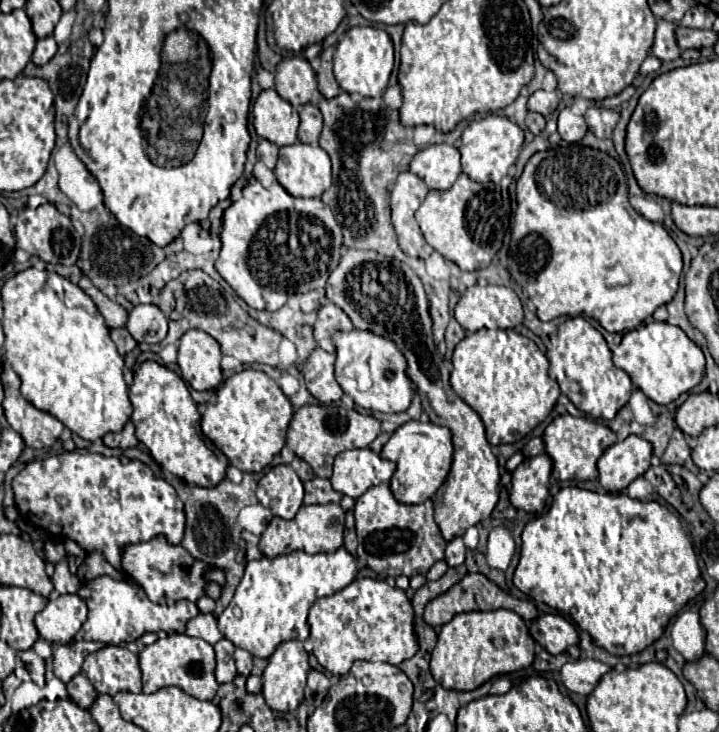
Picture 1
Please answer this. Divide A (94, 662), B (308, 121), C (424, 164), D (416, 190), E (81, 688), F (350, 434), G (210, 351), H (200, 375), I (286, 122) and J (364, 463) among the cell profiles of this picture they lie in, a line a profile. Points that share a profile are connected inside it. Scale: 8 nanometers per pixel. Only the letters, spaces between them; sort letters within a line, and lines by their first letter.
A
B
C
D
E
F
G H
I
J

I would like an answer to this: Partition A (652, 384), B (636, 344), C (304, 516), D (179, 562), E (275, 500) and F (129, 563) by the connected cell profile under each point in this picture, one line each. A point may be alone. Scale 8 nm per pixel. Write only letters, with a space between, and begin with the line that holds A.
A B
C
D F
E

